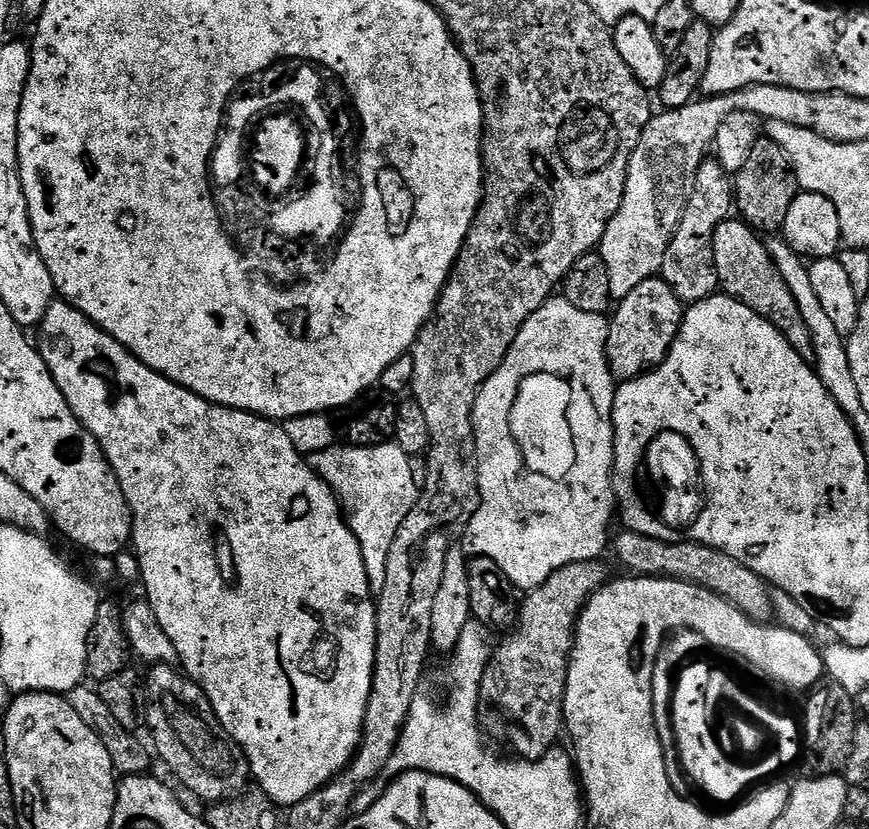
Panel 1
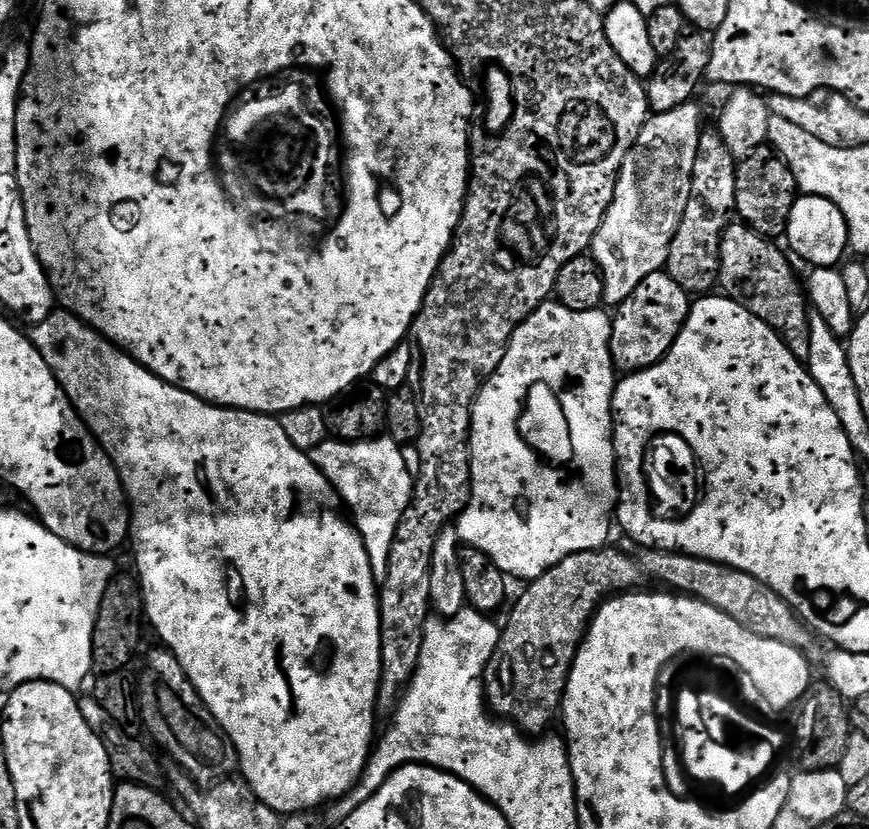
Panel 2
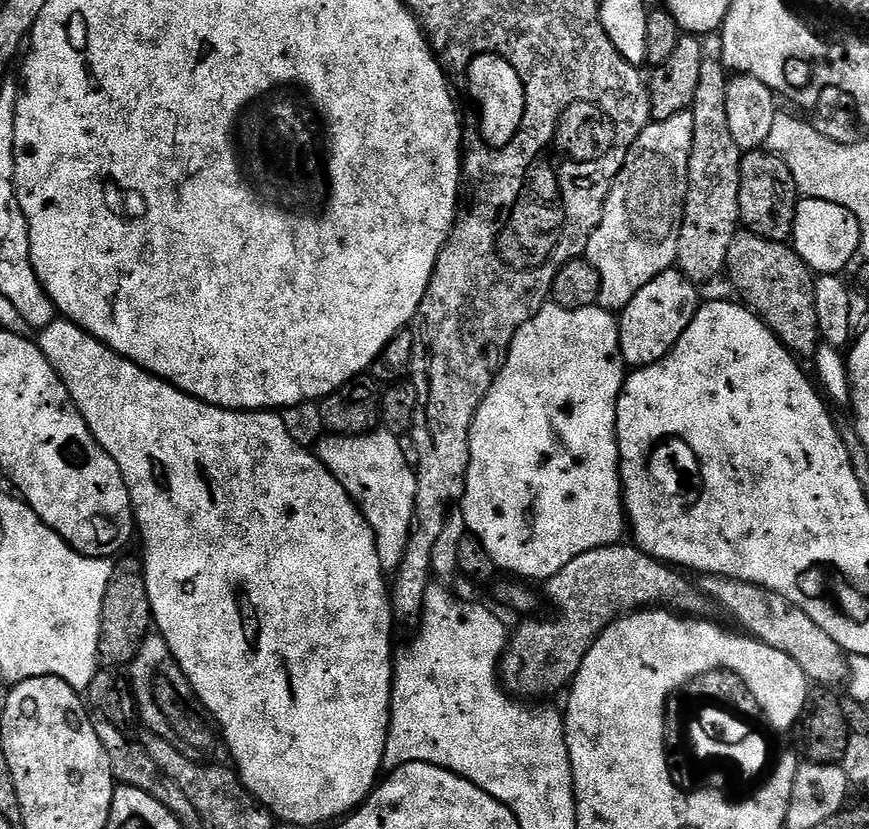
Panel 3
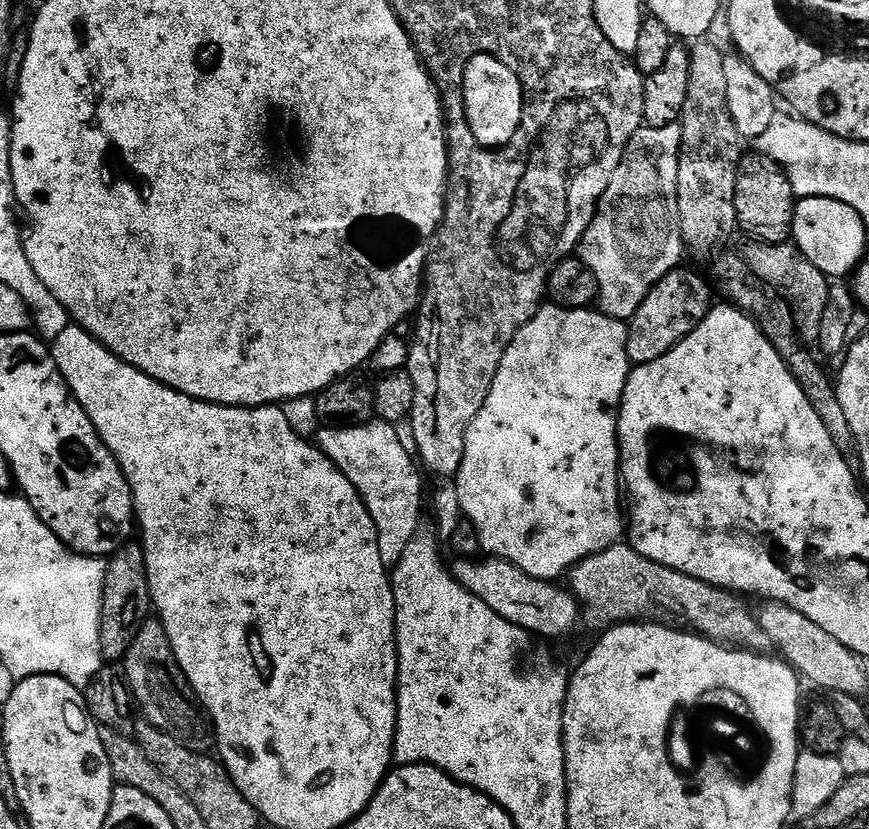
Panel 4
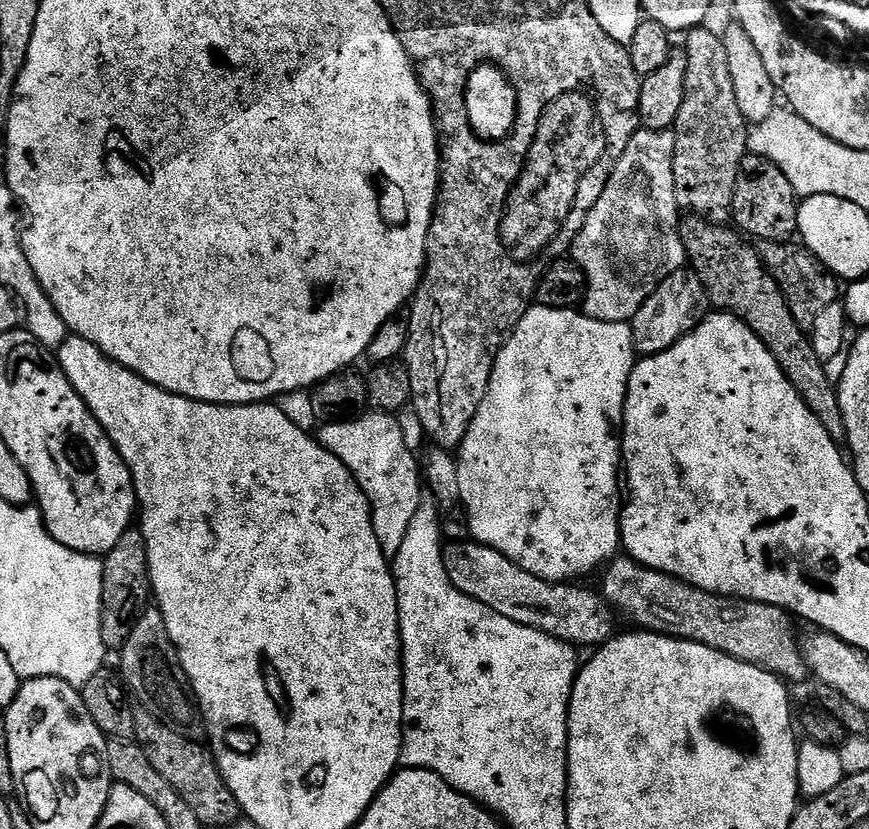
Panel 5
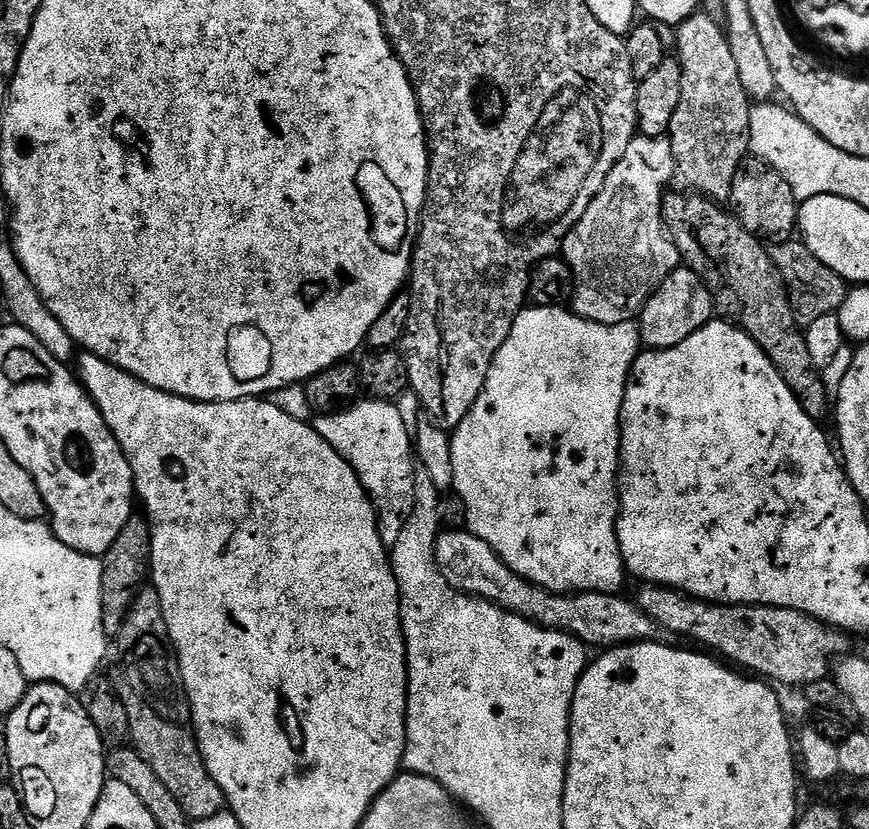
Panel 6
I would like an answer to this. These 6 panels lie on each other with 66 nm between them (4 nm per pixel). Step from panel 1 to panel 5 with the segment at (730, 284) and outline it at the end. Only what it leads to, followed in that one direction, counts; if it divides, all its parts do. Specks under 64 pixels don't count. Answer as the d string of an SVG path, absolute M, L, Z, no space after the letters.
M766 240L759 245L758 251L760 259L764 261L764 267L778 282L778 286L794 314L794 322L798 322L798 326L802 329L811 330L816 315L822 310L826 310L826 306L837 303L837 277L833 276L807 248L796 242Z

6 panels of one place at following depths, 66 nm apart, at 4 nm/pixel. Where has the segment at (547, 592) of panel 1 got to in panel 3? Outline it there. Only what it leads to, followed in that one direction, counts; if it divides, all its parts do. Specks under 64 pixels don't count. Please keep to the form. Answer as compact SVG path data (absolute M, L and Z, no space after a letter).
M617 542L614 544L607 544L601 548L595 548L594 550L586 550L586 554L578 554L578 558L570 558L570 562L566 562L566 566L562 566L562 570L558 570L558 574L554 574L546 582L546 588L548 588L548 600L556 607L556 617L553 620L532 620L536 618L528 618L524 625L521 626L517 632L511 633L508 646L504 650L503 657L498 669L498 675L502 681L503 687L507 689L513 697L516 698L529 698L528 696L552 696L555 692L563 693L565 689L571 685L574 677L578 674L580 669L580 663L586 658L586 654L590 650L590 646L593 642L601 636L601 634L608 628L608 625L613 620L617 619L621 614L627 614L629 612L639 612L641 610L647 610L650 608L663 608L671 610L677 614L687 614L693 618L704 618L709 615L708 608L710 609L710 601L699 587L695 583L692 584L687 580L687 575L681 574L675 567L669 566L662 560L655 560L652 556L647 556L641 548L637 548L635 543Z

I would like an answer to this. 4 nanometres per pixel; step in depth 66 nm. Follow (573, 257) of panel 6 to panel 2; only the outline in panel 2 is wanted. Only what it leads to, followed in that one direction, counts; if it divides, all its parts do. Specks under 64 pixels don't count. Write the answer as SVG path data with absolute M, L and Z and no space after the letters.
M696 102L683 104L678 106L678 110L649 115L634 146L626 154L612 204L606 210L602 226L594 234L590 249L592 259L598 262L604 275L605 305L618 306L626 302L626 298L638 290L644 279L650 278L650 274L661 271L667 265L674 234L678 234L682 214L686 214L686 202L690 202L694 158L698 158L698 142L702 131L698 105Z

